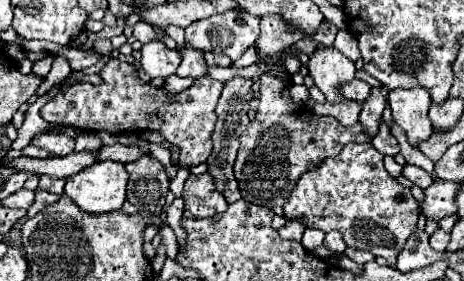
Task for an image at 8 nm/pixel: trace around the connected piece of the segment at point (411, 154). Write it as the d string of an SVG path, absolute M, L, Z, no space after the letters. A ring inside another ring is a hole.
M392 122L390 126L392 135L397 139L400 145L401 153L405 160L410 164L416 165L425 171L427 171L433 177L433 180L439 180L434 171L434 162L427 158L420 150L412 147L403 132L402 128L399 127L395 122Z

